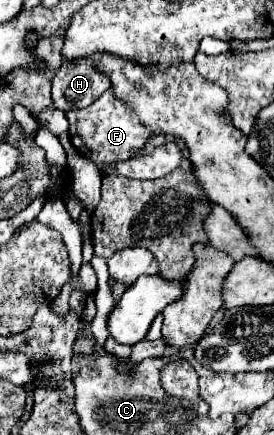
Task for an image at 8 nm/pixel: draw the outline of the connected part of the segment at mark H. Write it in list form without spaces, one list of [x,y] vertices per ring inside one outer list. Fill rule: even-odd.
[[[87,59],[75,63],[65,63],[55,75],[53,83],[53,103],[55,107],[69,111],[73,107],[87,107],[99,95],[111,87],[111,79]]]

